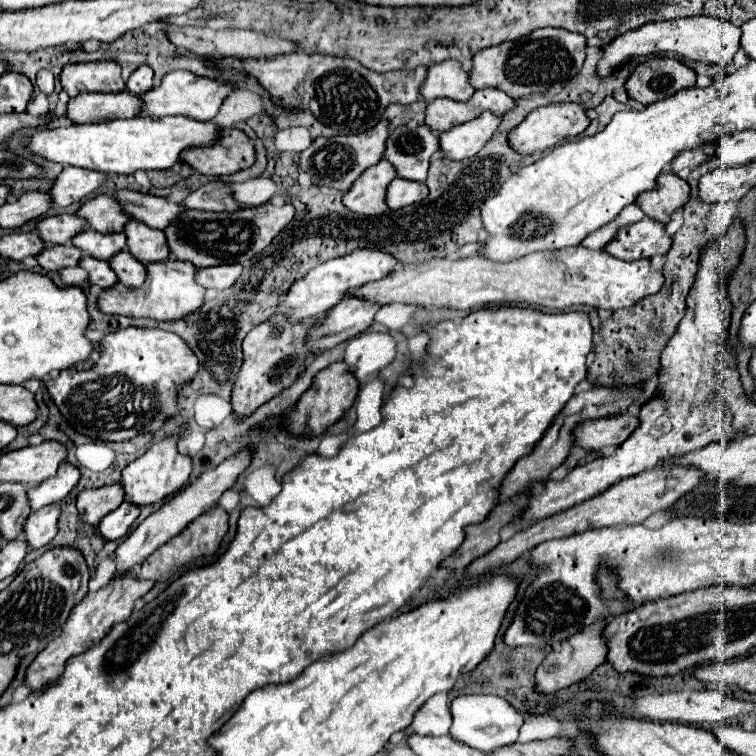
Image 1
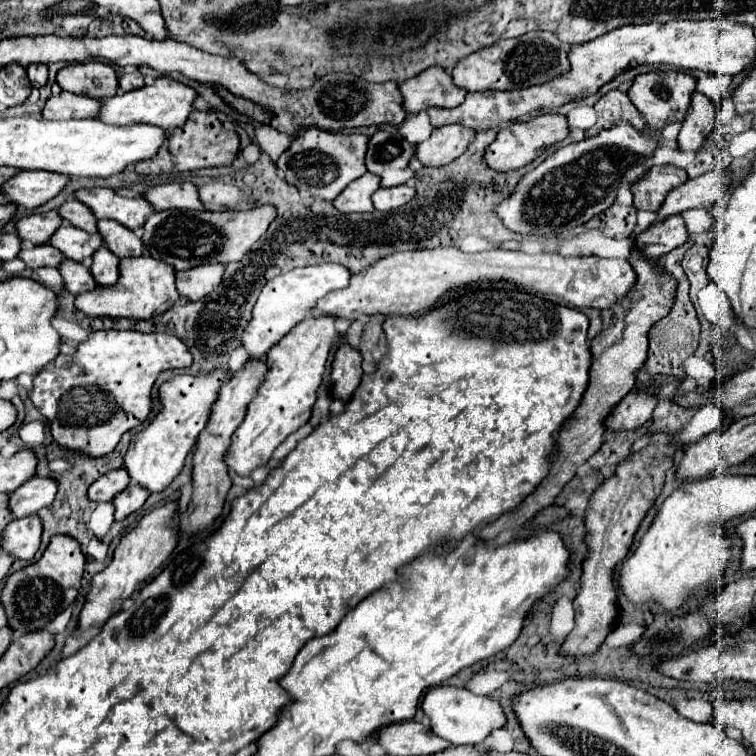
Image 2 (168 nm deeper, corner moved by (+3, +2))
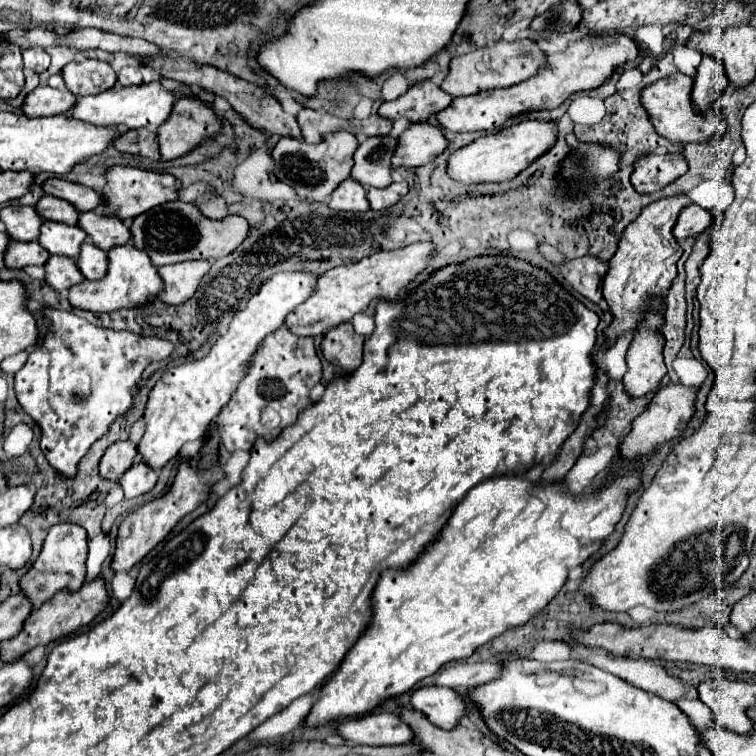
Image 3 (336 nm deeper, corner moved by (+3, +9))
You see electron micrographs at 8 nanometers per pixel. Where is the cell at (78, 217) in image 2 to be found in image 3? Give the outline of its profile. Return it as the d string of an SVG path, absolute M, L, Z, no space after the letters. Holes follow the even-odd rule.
M44 195L36 203L36 211L46 221L76 225L76 219L78 219L78 211L76 211L76 207L72 207L72 203L58 199L58 197L50 197L50 195Z

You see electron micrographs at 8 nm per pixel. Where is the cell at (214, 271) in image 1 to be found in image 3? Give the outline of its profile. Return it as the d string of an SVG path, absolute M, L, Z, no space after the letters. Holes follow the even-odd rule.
M188 261L188 263L160 267L158 275L164 281L164 289L158 293L158 299L168 305L180 305L188 301L198 289L200 279L208 269L210 269L208 261L200 261L200 263Z

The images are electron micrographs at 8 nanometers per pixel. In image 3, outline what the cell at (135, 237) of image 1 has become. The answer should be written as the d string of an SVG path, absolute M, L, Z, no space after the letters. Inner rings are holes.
M96 211L80 213L78 227L84 229L88 239L92 239L92 243L102 251L126 245L130 239L130 229L120 219L108 219Z

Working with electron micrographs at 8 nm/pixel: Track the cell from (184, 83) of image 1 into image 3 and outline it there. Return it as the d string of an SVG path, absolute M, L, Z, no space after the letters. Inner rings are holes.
M152 81L148 85L138 85L138 87L120 87L116 83L112 89L100 93L100 95L76 97L76 103L66 113L66 117L96 125L96 127L122 127L126 131L148 127L148 125L158 127L160 123L164 123L164 119L168 119L174 101L176 101L176 97L170 91L166 91L160 85L160 81Z

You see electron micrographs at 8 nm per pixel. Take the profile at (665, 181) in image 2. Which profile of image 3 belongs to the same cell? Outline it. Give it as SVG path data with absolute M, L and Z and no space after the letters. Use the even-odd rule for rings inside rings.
M642 155L634 163L632 185L640 193L654 193L676 181L688 169L684 155Z

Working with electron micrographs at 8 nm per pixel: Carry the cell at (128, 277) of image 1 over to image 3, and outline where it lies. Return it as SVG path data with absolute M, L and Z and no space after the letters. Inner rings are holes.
M82 243L76 265L86 279L102 279L108 269L108 257L98 247L92 247L92 243Z

